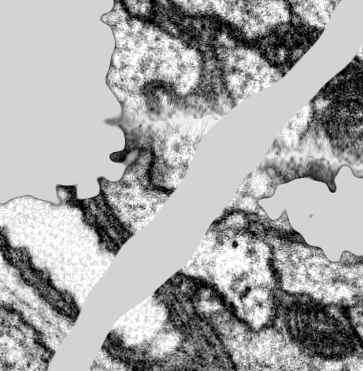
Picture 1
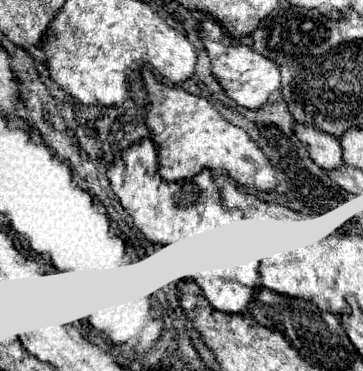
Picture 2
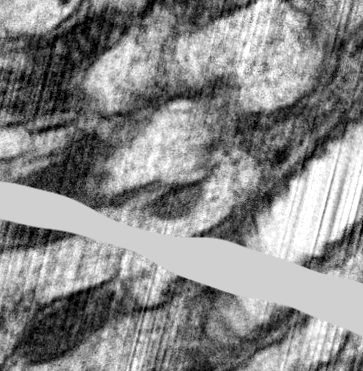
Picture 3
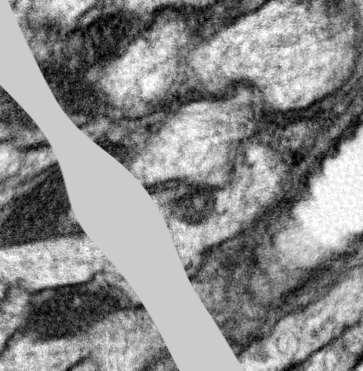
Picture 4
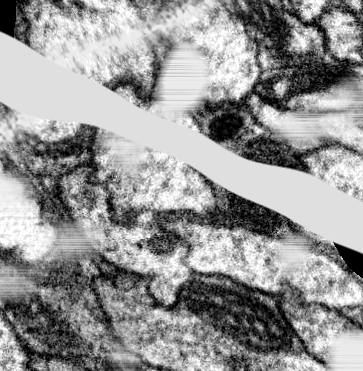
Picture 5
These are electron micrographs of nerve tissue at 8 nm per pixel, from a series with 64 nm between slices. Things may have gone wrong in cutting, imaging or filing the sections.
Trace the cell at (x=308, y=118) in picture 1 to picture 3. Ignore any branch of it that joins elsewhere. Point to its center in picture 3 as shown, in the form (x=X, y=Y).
(x=121, y=76)

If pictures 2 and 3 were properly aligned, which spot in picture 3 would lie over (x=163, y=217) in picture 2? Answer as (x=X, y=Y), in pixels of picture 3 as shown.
(x=197, y=212)

